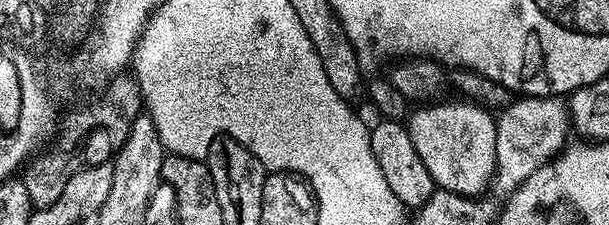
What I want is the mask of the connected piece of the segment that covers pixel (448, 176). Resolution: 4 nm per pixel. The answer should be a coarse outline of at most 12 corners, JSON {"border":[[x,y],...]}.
{"border":[[472,101],[406,120],[437,188],[494,183],[496,119]]}

